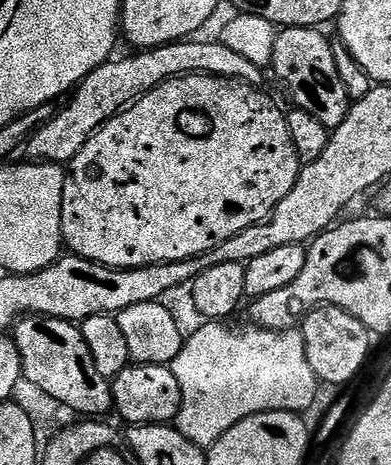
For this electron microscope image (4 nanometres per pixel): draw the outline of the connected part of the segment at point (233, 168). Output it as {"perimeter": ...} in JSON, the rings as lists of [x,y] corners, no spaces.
{"perimeter":[[[205,75],[174,77],[171,81],[165,81],[163,85],[156,87],[151,93],[145,93],[139,101],[117,113],[111,121],[104,122],[91,135],[88,143],[84,143],[84,147],[80,147],[80,151],[70,160],[68,168],[65,170],[66,182],[64,183],[64,195],[62,196],[62,239],[65,248],[75,257],[83,257],[85,261],[91,261],[97,265],[106,265],[109,269],[139,269],[145,265],[159,265],[165,261],[187,261],[189,257],[198,257],[202,253],[207,253],[208,250],[216,248],[220,243],[224,243],[224,239],[232,239],[232,235],[236,235],[240,231],[244,231],[264,220],[274,210],[276,203],[280,199],[284,199],[284,195],[288,195],[288,191],[292,191],[292,187],[298,178],[300,162],[296,151],[292,147],[292,135],[288,135],[286,113],[283,110],[278,110],[277,103],[272,98],[265,97],[261,93],[262,91],[261,88],[247,85],[244,81],[230,81],[226,77],[207,77]]]}

